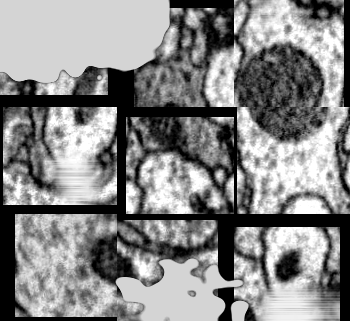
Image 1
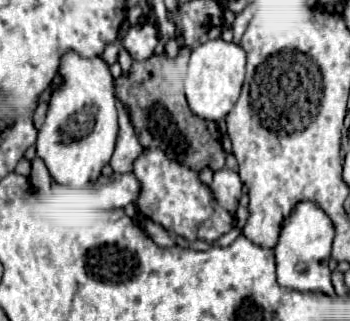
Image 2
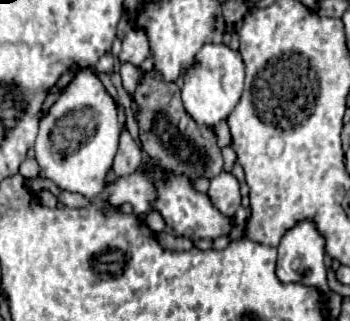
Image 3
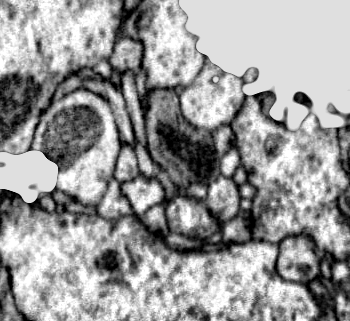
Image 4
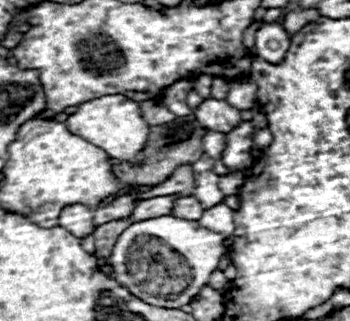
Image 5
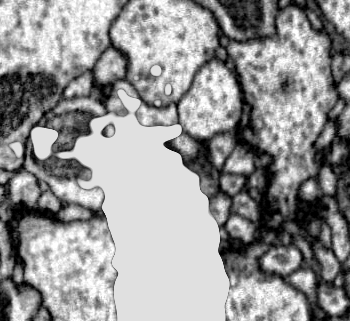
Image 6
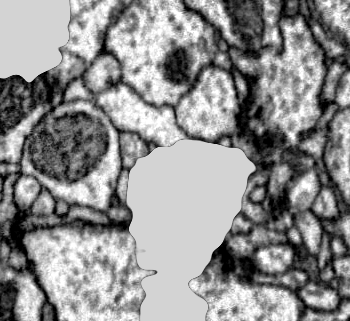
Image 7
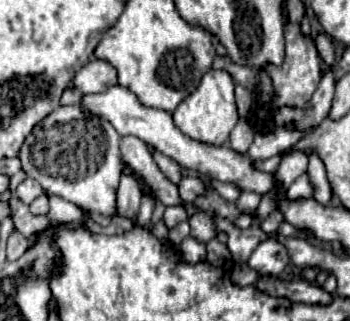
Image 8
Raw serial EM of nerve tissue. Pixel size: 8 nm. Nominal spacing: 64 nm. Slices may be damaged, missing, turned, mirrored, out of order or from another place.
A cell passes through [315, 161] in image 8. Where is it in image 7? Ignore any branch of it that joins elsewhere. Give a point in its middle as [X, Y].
[326, 205]

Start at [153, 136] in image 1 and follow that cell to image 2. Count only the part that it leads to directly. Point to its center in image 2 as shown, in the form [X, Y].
[161, 118]

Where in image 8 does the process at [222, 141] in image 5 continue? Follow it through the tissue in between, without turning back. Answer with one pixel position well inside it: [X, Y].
[174, 215]

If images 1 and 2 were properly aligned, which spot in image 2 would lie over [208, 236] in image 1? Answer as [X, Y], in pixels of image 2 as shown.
[224, 230]

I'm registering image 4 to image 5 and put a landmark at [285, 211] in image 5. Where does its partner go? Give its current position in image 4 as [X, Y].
[121, 269]

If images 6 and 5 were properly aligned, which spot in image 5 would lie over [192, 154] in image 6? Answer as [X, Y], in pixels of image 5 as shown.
[168, 144]

